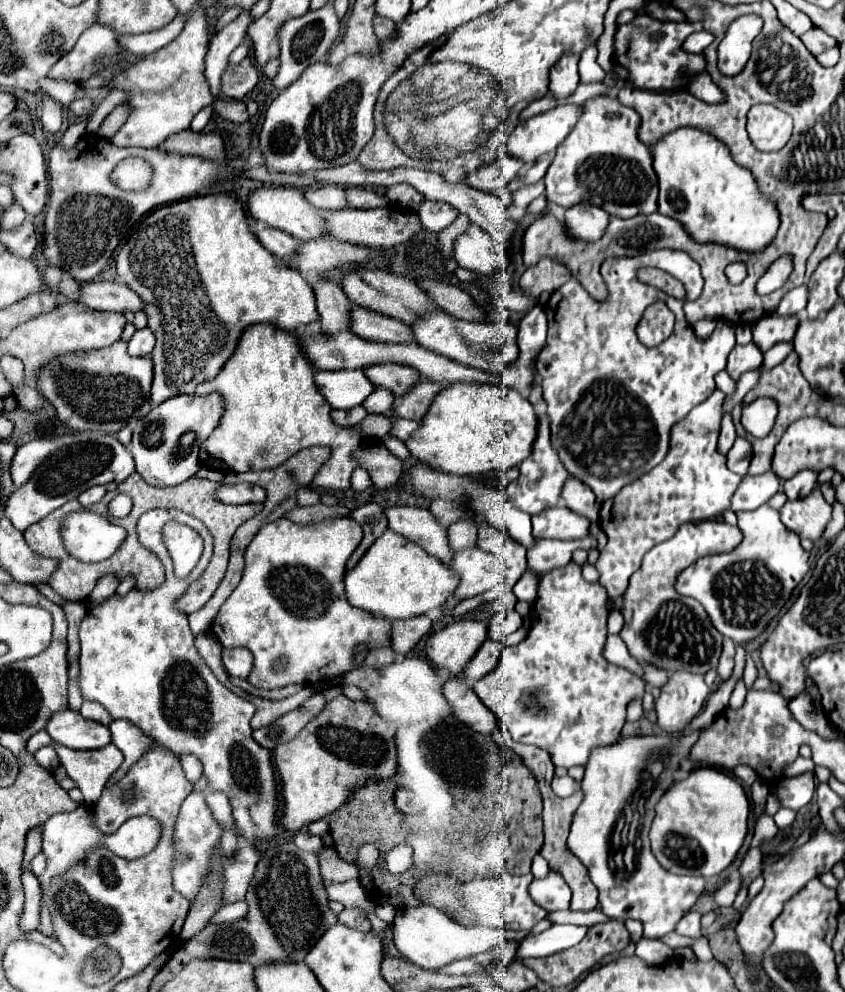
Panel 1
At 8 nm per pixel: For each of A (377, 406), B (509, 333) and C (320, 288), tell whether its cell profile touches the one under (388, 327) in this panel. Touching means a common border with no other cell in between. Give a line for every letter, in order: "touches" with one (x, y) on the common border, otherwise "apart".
A: apart
B: touches (411, 333)
C: touches (348, 317)

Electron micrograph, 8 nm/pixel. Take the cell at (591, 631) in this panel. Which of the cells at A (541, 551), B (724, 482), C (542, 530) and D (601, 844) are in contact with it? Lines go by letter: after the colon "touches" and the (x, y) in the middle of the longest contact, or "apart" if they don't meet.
A: touches (553, 568)
B: touches (606, 590)
C: apart
D: touches (601, 747)

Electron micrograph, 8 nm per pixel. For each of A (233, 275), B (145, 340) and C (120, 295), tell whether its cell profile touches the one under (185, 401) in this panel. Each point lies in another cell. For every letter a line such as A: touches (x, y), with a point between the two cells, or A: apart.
A: touches (172, 396)
B: apart
C: apart

